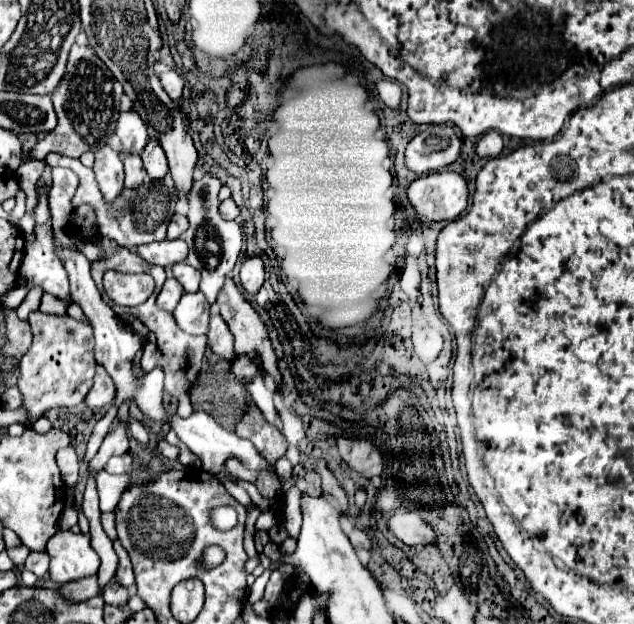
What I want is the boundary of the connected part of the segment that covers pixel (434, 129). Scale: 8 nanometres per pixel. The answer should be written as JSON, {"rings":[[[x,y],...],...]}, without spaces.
{"rings":[[[430,125],[406,147],[406,167],[418,175],[444,169],[460,155],[462,141],[450,125]]]}

